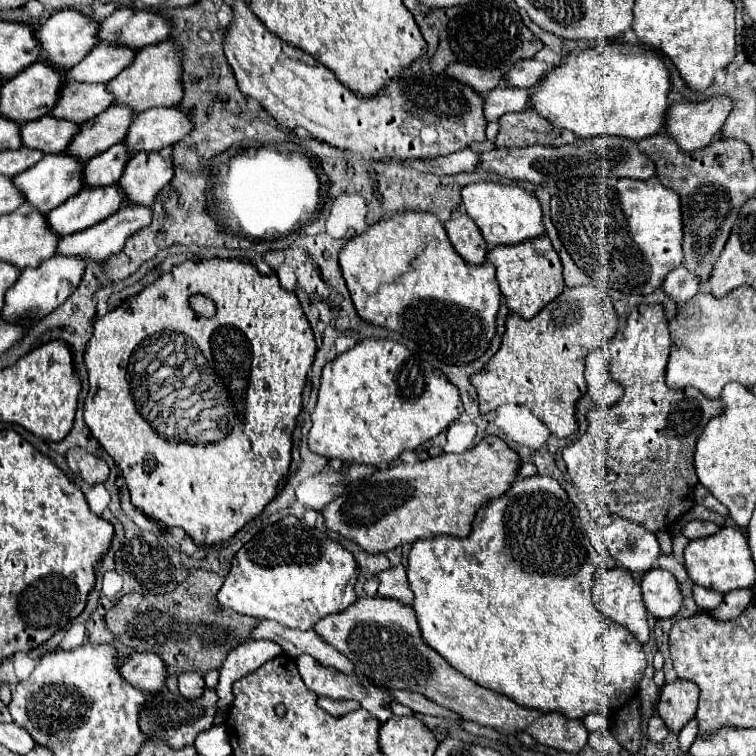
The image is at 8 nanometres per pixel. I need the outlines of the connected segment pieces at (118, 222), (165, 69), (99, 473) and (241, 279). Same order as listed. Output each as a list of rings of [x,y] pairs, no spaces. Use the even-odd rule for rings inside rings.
[[[123,204],[115,214],[111,214],[109,218],[101,220],[99,224],[81,230],[79,234],[69,234],[67,238],[61,238],[57,252],[61,254],[77,254],[83,256],[87,262],[103,262],[113,254],[119,254],[127,242],[129,236],[133,236],[135,232],[147,228],[151,224],[151,206],[133,206],[133,204]]]
[[[167,38],[155,46],[145,46],[137,52],[131,66],[127,66],[117,78],[113,78],[107,90],[115,92],[115,104],[129,104],[139,114],[155,106],[175,106],[183,98],[183,52],[181,46]]]
[[[71,448],[67,452],[71,472],[79,474],[87,484],[103,484],[109,478],[109,466],[105,460],[89,454],[83,448]]]
[[[195,258],[195,260],[187,260],[183,264],[177,264],[177,266],[171,268],[169,274],[159,276],[151,286],[147,286],[143,292],[139,292],[137,296],[133,296],[127,302],[153,302],[153,304],[141,314],[133,314],[131,308],[129,310],[115,308],[107,316],[95,320],[93,336],[91,336],[91,340],[85,348],[85,366],[87,366],[91,388],[89,388],[89,394],[87,394],[85,404],[83,404],[83,418],[85,418],[91,434],[99,440],[99,444],[105,448],[105,452],[121,468],[121,474],[123,474],[123,478],[129,486],[129,492],[131,492],[131,502],[139,510],[143,510],[153,520],[161,522],[165,528],[173,528],[173,526],[183,528],[199,546],[203,546],[203,544],[211,546],[211,544],[225,542],[231,536],[235,536],[235,532],[239,532],[249,520],[253,520],[255,516],[259,516],[263,512],[263,508],[277,494],[279,480],[289,470],[293,428],[295,428],[297,416],[301,412],[301,392],[305,388],[307,372],[313,364],[313,356],[315,356],[315,350],[317,350],[309,320],[305,318],[295,292],[285,290],[279,284],[279,278],[275,274],[261,274],[253,264],[239,262],[239,260],[221,260],[221,258],[209,258],[209,260],[207,258]],[[193,294],[207,294],[207,298],[215,300],[217,314],[213,318],[197,316],[189,306],[189,298]],[[173,378],[181,378],[183,384],[189,386],[189,388],[199,386],[201,380],[203,380],[205,382],[205,404],[195,404],[201,410],[195,418],[187,420],[187,426],[185,426],[185,420],[177,420],[171,414],[171,426],[165,428],[165,424],[161,422],[161,416],[159,416],[161,414],[159,400],[153,400],[153,388],[165,386],[165,382],[169,382],[169,380],[173,382]]]

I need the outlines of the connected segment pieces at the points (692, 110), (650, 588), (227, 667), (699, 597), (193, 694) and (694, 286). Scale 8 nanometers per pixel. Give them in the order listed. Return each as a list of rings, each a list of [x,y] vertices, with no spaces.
[[[713,96],[705,102],[677,100],[667,114],[665,130],[685,152],[695,152],[707,146],[723,128],[733,110],[733,98]]]
[[[661,568],[649,570],[641,578],[641,588],[643,588],[643,600],[647,612],[651,612],[655,618],[671,618],[679,612],[683,604],[683,596],[671,572]]]
[[[249,640],[249,642],[241,644],[241,646],[237,646],[235,650],[231,650],[225,664],[223,664],[223,668],[221,668],[219,684],[215,688],[217,694],[219,694],[219,708],[221,710],[231,708],[231,704],[233,704],[231,686],[237,680],[251,674],[261,664],[265,664],[267,660],[271,660],[271,658],[275,658],[279,654],[281,654],[279,644],[267,642],[267,640]]]
[[[693,586],[693,598],[695,598],[695,602],[697,602],[697,606],[701,606],[703,610],[713,610],[715,606],[719,606],[721,604],[721,600],[723,600],[723,594],[721,592],[713,592],[713,590],[707,590],[707,588],[703,588],[703,586]]]
[[[183,672],[179,676],[179,690],[185,698],[199,698],[199,694],[203,694],[205,690],[205,680],[203,674],[197,672]]]
[[[681,264],[675,270],[671,270],[671,274],[667,274],[667,278],[663,280],[663,290],[677,304],[687,302],[689,298],[693,298],[699,292],[699,276]]]

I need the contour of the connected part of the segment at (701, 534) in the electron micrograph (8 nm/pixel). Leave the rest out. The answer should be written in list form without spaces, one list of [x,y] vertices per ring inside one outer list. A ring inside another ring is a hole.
[[[691,520],[687,522],[683,528],[681,528],[681,534],[689,540],[697,540],[697,538],[705,538],[705,536],[711,536],[719,530],[717,524],[713,522],[707,522],[707,520]]]

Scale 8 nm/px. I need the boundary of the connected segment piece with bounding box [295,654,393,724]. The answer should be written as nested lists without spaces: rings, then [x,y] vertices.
[[[301,654],[301,656],[297,656],[295,660],[297,660],[297,668],[299,668],[299,674],[301,674],[305,686],[307,686],[309,690],[313,690],[317,696],[329,696],[329,698],[333,698],[333,700],[357,700],[357,702],[361,704],[361,708],[369,710],[381,724],[387,722],[387,720],[393,716],[393,712],[391,712],[393,696],[391,696],[387,690],[383,690],[383,688],[371,684],[371,682],[365,680],[363,676],[343,674],[343,672],[339,672],[339,670],[335,670],[335,668],[327,668],[327,666],[319,664],[319,662],[317,662],[313,656],[309,656],[309,654]]]

